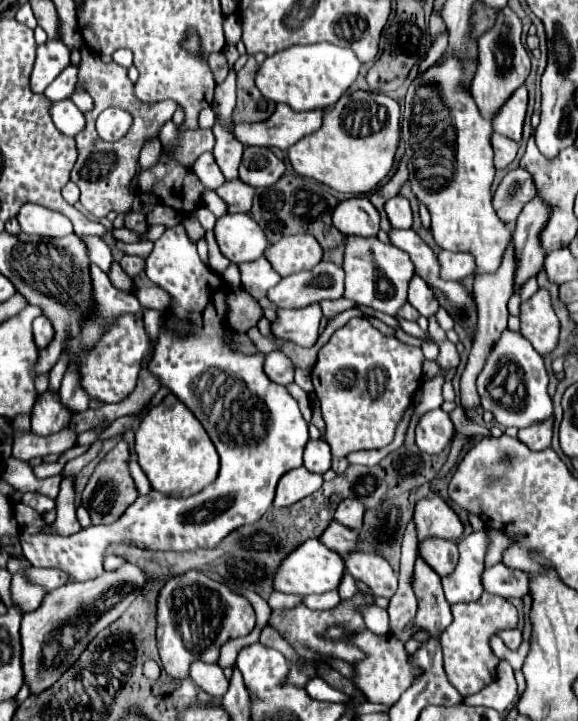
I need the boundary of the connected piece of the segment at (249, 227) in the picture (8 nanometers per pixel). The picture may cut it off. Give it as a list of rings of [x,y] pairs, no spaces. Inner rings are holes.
[[[227,213],[219,217],[215,223],[215,237],[221,253],[237,265],[259,259],[269,247],[265,231],[249,217],[249,213]]]

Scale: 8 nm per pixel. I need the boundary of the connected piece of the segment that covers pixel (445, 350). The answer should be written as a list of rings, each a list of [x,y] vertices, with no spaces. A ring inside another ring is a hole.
[[[451,341],[439,343],[439,349],[441,349],[441,353],[439,353],[437,361],[439,361],[439,365],[443,369],[451,369],[451,367],[457,367],[459,365],[459,353]]]

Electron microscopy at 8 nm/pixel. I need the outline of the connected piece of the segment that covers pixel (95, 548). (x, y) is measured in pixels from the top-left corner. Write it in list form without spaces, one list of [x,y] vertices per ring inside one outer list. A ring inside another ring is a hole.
[[[183,223],[165,229],[165,233],[155,241],[151,255],[145,259],[145,273],[155,285],[159,285],[171,295],[171,305],[165,311],[165,317],[169,317],[169,321],[173,323],[185,323],[189,329],[187,335],[181,335],[179,331],[159,335],[153,359],[149,363],[149,371],[201,421],[213,445],[217,447],[217,453],[221,457],[221,469],[215,483],[211,483],[197,495],[169,499],[157,491],[151,491],[147,495],[137,497],[137,501],[121,515],[121,519],[111,525],[89,525],[87,529],[81,529],[79,533],[73,533],[69,537],[21,533],[19,539],[23,555],[31,561],[31,565],[59,567],[71,575],[71,581],[87,581],[101,575],[101,557],[107,545],[111,543],[135,543],[137,547],[159,551],[193,551],[203,547],[217,547],[223,541],[223,537],[233,533],[233,529],[255,523],[265,515],[265,511],[273,503],[279,479],[287,471],[303,465],[303,449],[309,441],[309,425],[301,417],[297,401],[289,395],[289,391],[283,385],[277,385],[269,381],[269,377],[265,377],[265,353],[257,351],[255,355],[243,355],[227,341],[227,335],[233,333],[233,329],[229,329],[227,325],[227,283],[221,275],[213,273],[209,265],[201,261],[195,241],[189,239]]]

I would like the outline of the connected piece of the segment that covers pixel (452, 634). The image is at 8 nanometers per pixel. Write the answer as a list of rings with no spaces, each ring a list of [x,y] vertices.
[[[483,593],[481,599],[471,603],[455,603],[451,605],[451,611],[453,623],[441,635],[445,673],[449,683],[465,697],[481,691],[497,679],[497,667],[501,659],[489,647],[489,639],[503,629],[517,629],[519,613],[511,601],[493,593]]]

